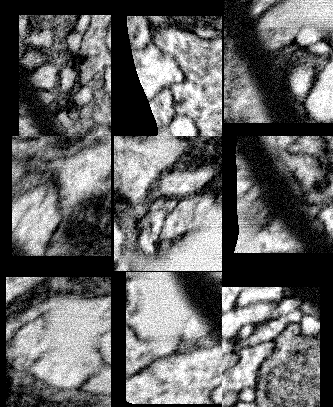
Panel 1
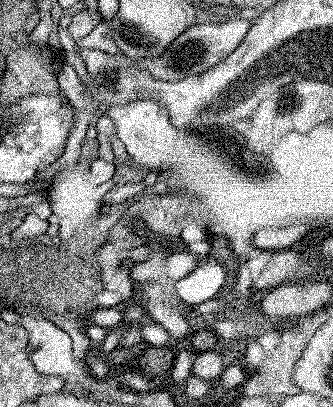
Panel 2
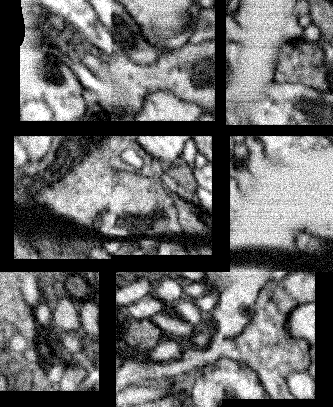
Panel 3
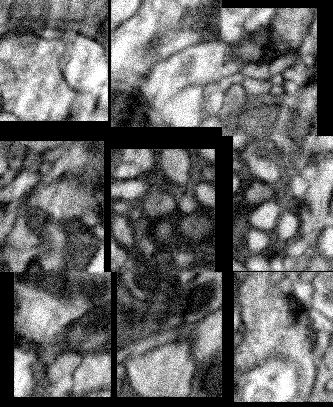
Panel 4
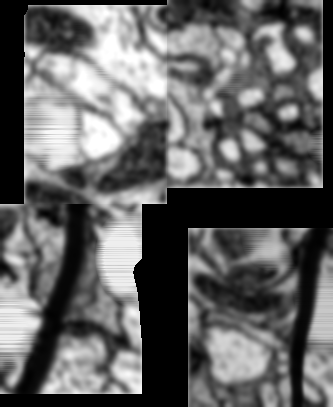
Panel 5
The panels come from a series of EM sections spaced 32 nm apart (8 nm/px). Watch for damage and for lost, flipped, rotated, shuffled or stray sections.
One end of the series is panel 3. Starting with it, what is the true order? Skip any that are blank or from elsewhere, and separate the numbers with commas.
3, 2, 1, 4, 5

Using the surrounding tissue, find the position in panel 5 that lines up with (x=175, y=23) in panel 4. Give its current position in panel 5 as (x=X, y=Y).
(x=107, y=45)

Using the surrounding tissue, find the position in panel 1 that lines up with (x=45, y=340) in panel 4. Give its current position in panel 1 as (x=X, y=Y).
(x=135, y=192)

